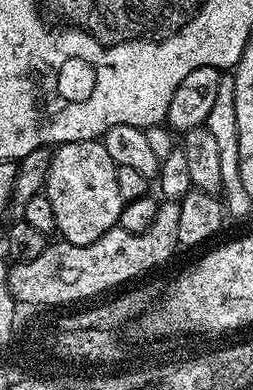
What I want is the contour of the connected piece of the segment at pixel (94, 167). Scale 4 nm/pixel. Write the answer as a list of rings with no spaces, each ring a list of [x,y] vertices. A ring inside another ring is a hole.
[[[101,139],[61,144],[53,151],[44,195],[49,198],[52,210],[55,211],[56,230],[63,235],[61,237],[65,243],[88,246],[117,225],[124,203],[120,198],[120,186],[116,186],[117,173],[118,165],[112,162],[108,150],[104,150]]]

